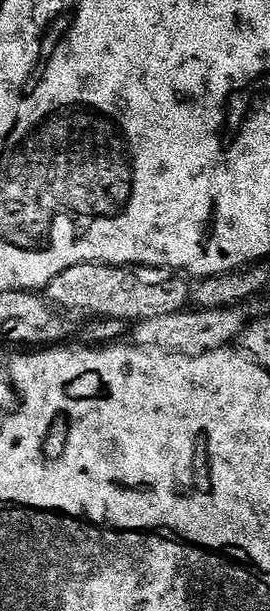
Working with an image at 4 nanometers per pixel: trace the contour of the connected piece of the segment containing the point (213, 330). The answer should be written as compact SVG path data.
M236 306L219 310L184 310L169 316L152 317L151 320L134 325L132 341L147 350L157 348L159 350L156 351L184 357L209 354L213 350L224 349L240 337L249 322L249 316L244 310L244 307Z

